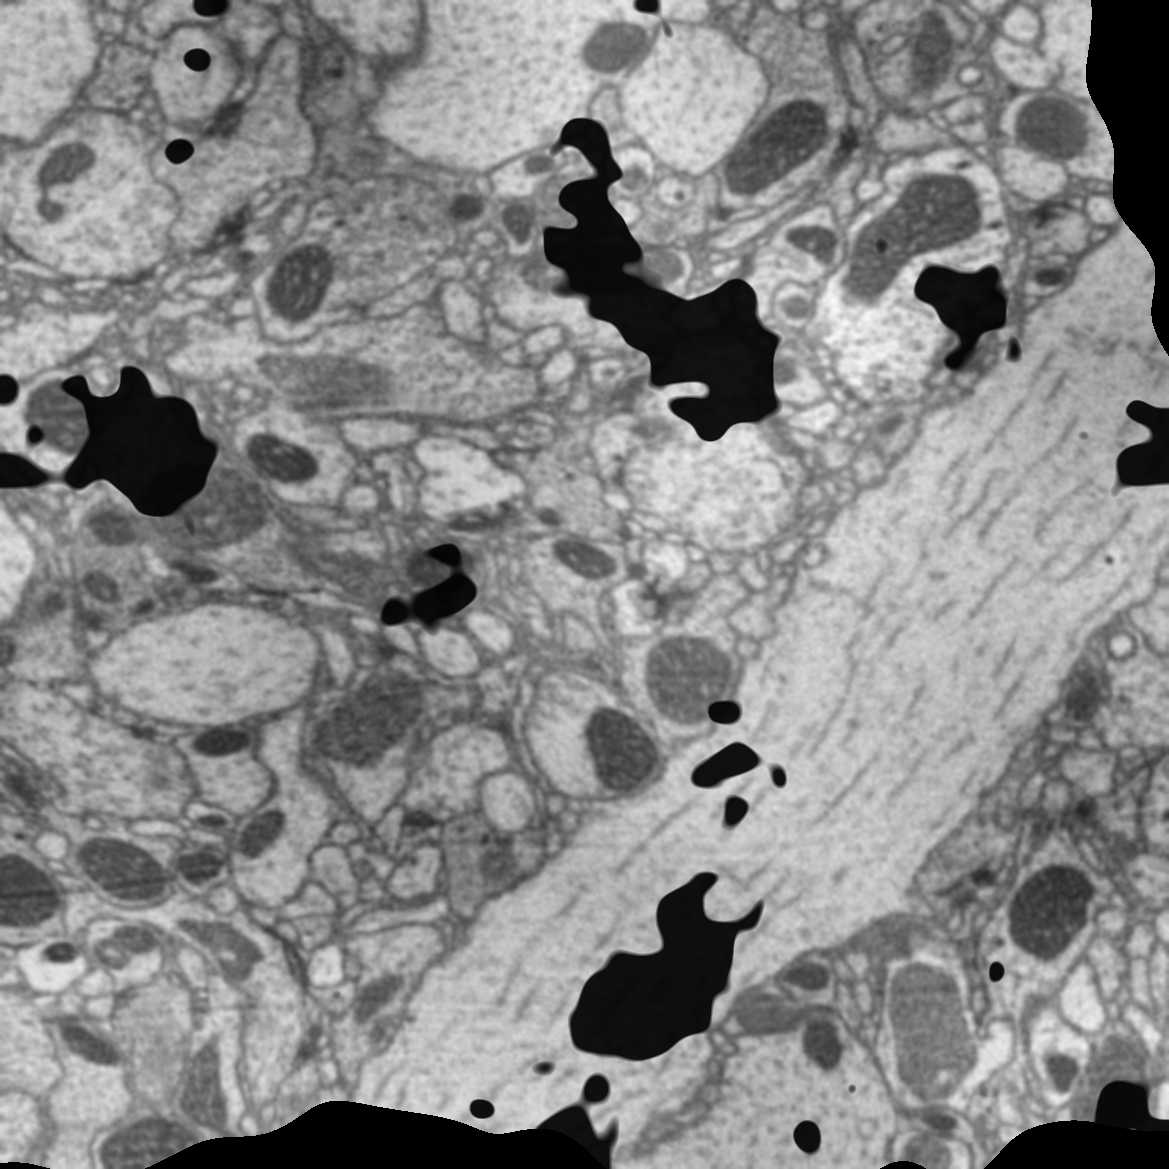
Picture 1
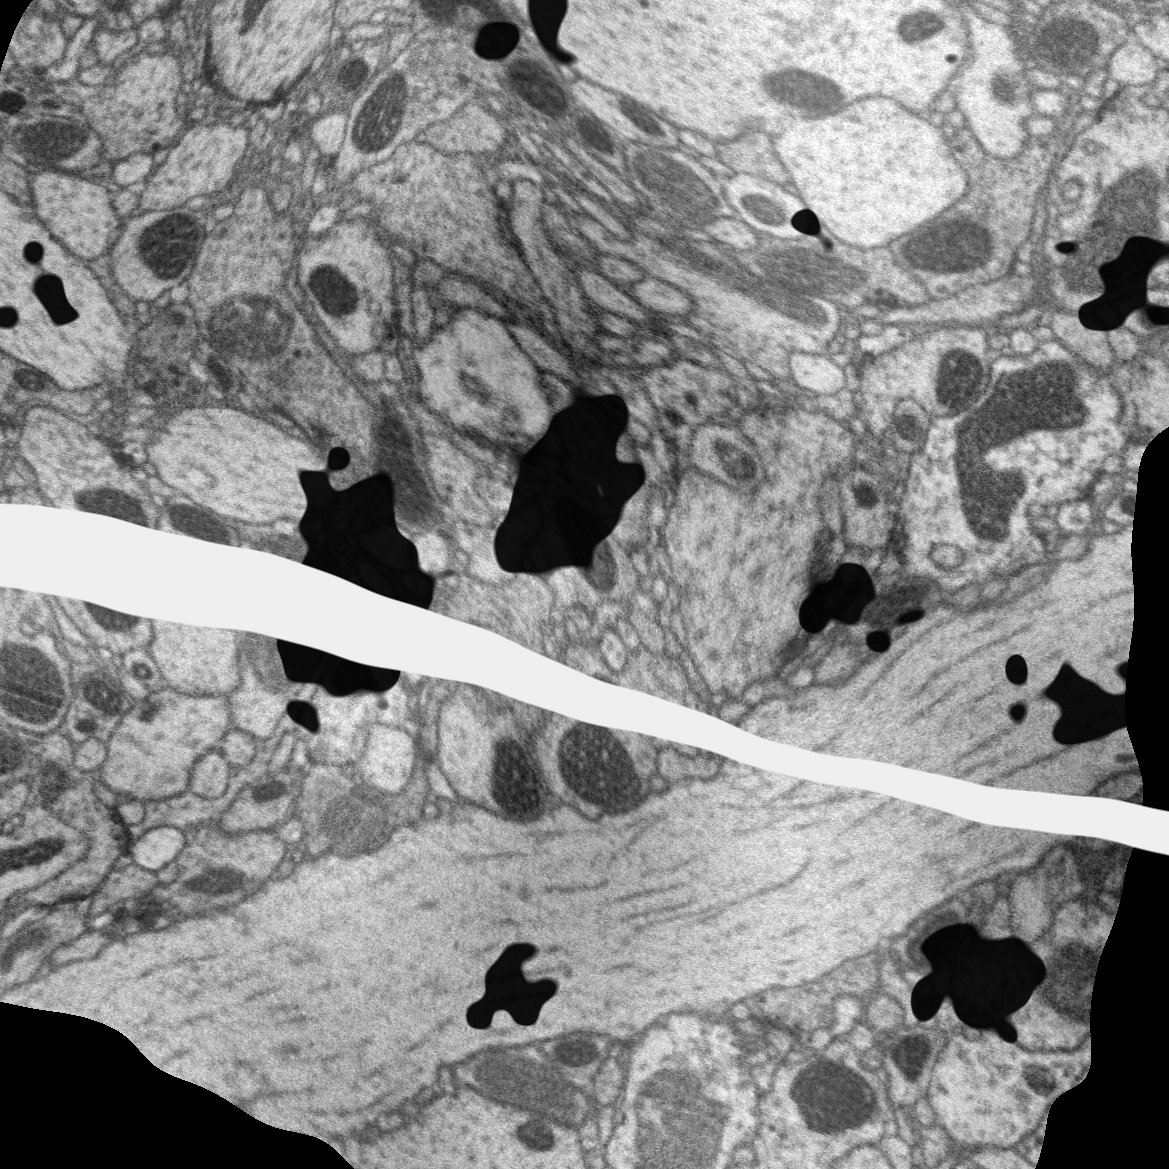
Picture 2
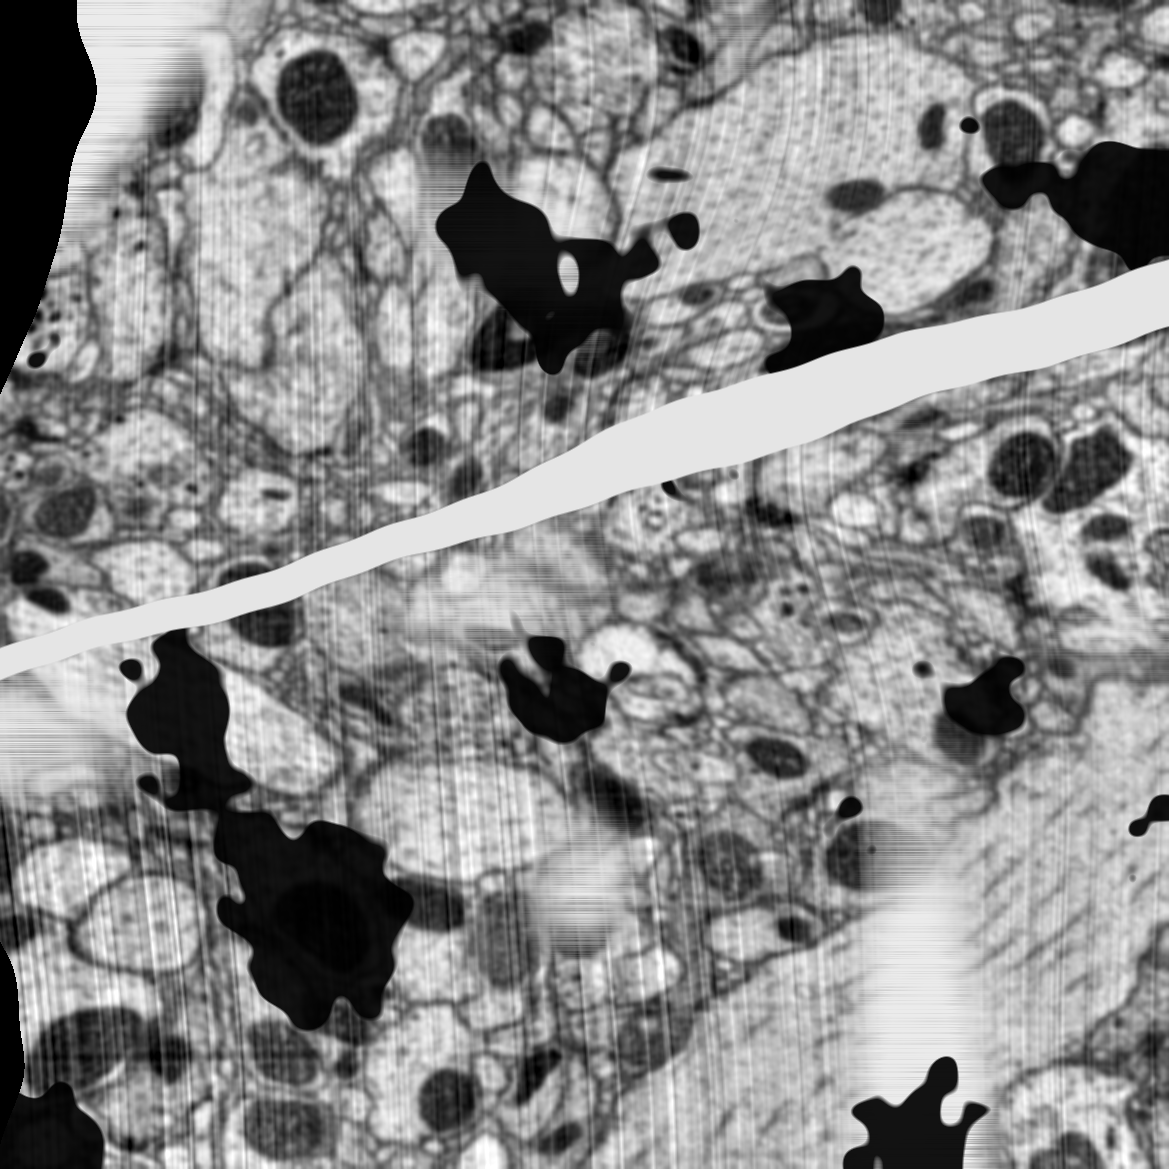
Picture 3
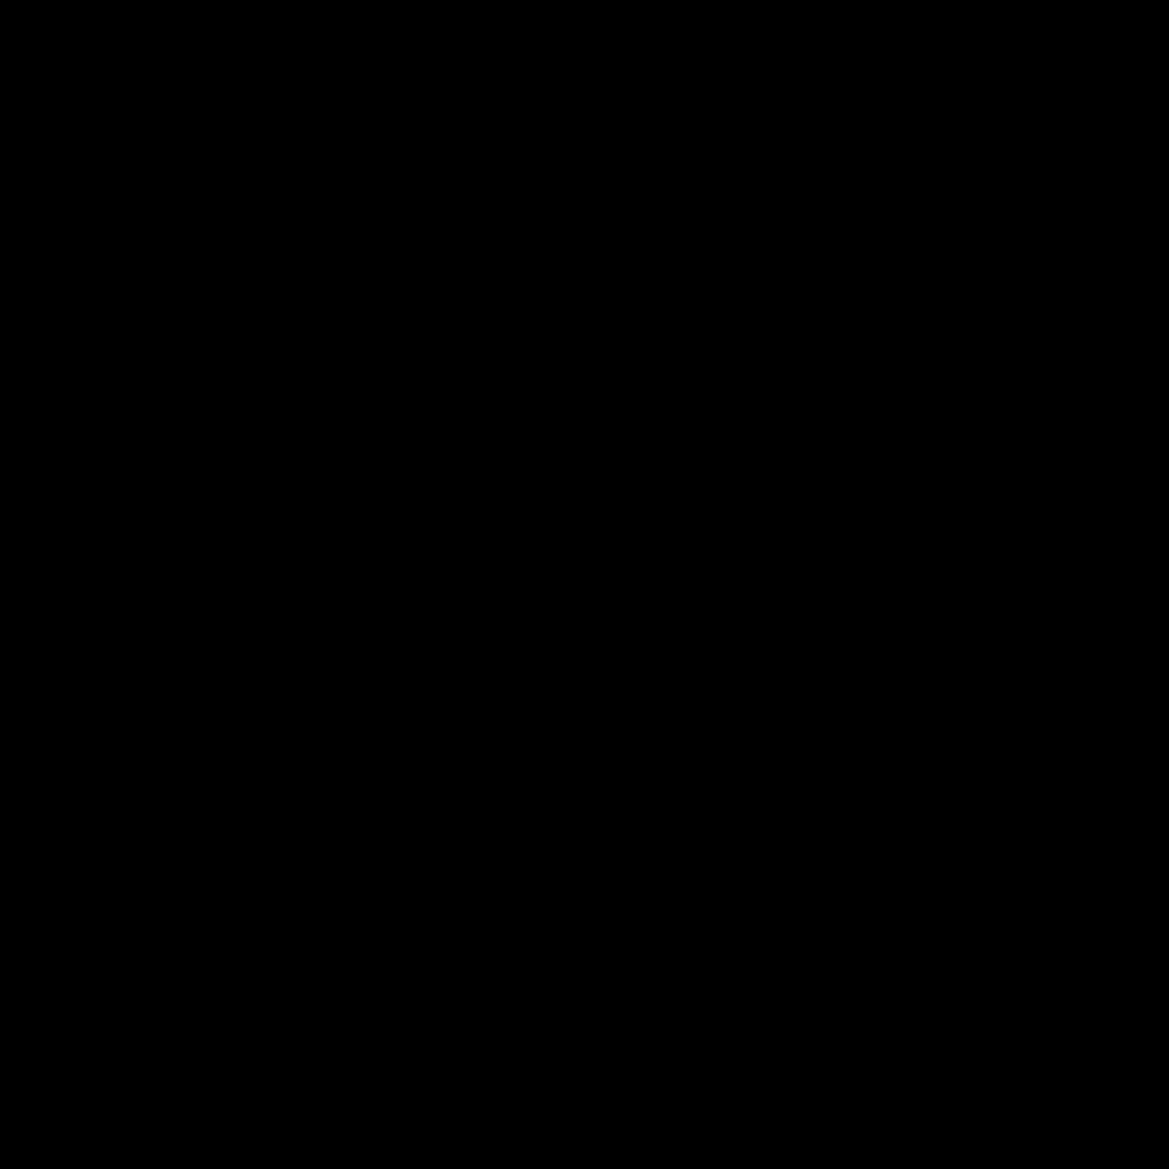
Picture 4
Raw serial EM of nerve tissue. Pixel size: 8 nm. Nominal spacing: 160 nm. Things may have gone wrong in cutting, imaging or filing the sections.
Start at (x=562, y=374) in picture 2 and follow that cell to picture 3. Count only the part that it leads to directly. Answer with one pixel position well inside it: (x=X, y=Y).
(x=724, y=653)

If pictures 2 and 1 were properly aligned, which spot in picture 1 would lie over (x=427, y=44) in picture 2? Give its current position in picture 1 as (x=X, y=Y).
(x=342, y=221)

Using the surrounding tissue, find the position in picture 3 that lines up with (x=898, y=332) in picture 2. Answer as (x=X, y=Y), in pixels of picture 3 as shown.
(x=937, y=442)

